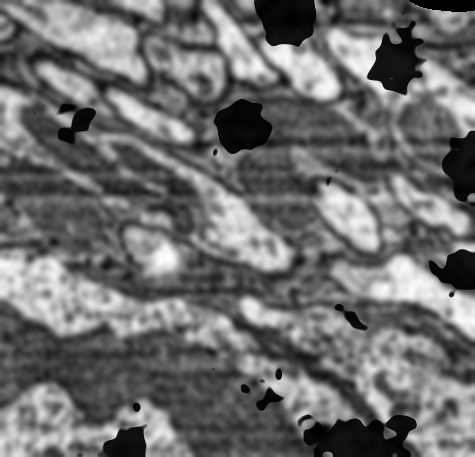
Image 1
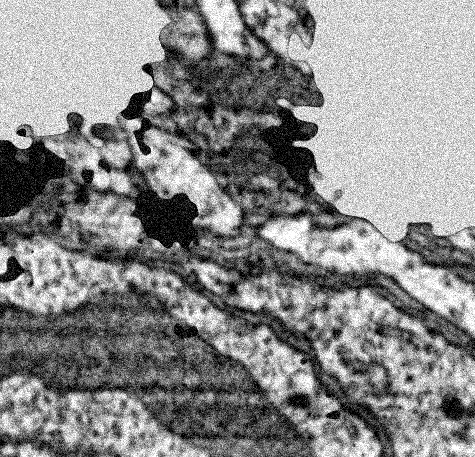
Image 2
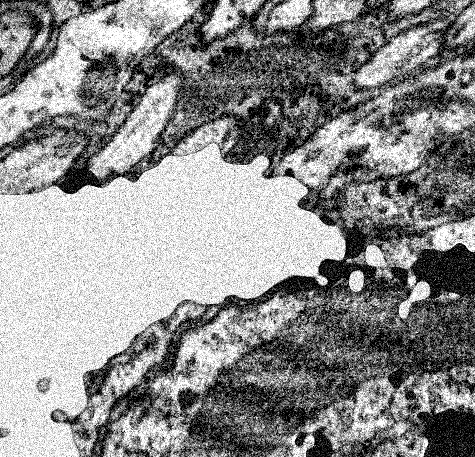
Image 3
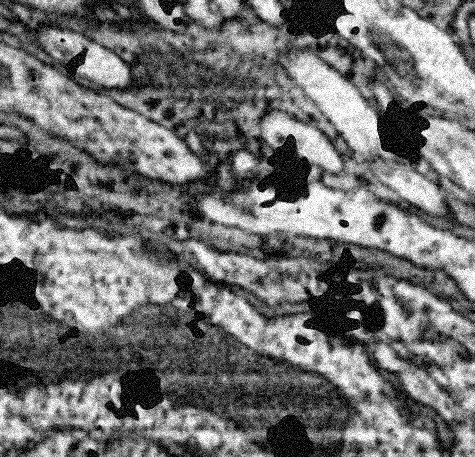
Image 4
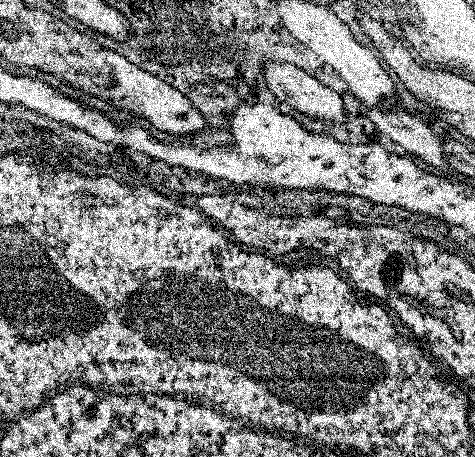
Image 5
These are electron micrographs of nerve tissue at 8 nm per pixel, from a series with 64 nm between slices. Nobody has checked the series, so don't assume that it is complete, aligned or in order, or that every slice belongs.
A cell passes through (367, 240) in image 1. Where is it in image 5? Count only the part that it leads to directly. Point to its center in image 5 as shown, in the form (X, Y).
(291, 86)

